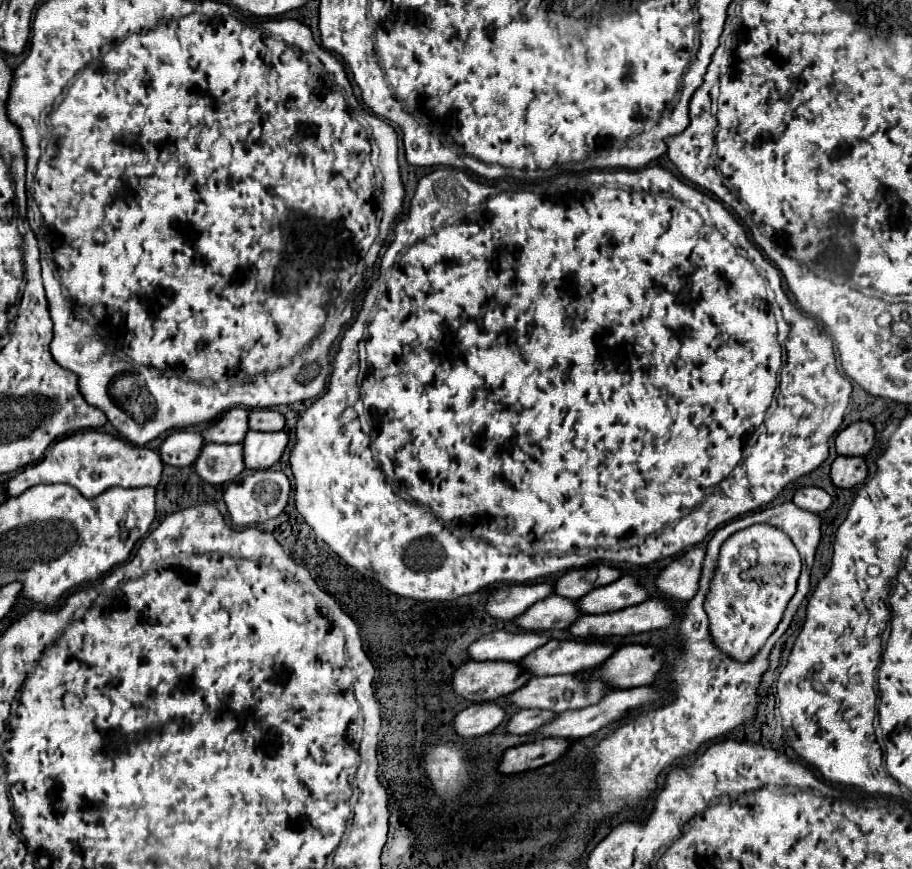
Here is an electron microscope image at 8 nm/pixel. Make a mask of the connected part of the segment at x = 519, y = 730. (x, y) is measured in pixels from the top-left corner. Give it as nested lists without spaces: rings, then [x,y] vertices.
[[[519,710],[509,718],[505,730],[509,734],[531,734],[535,732],[535,728],[539,728],[539,724],[545,724],[547,720],[551,720],[551,716],[555,714],[547,710]]]

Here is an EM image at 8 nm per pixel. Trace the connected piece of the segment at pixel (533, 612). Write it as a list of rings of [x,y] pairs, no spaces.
[[[547,596],[517,616],[513,624],[527,632],[565,630],[579,616],[581,612],[575,608],[575,600],[559,600],[559,596]]]

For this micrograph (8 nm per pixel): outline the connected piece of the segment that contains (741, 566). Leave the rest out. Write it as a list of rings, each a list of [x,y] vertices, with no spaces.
[[[761,524],[737,532],[735,538],[727,538],[719,550],[715,578],[709,584],[709,592],[703,604],[709,616],[709,634],[713,638],[713,644],[719,650],[723,650],[731,660],[749,662],[763,648],[767,638],[775,632],[777,624],[781,622],[783,612],[795,594],[799,572],[801,572],[799,552],[793,548],[791,540],[787,540],[787,536],[783,536],[783,532],[779,532],[777,528]]]

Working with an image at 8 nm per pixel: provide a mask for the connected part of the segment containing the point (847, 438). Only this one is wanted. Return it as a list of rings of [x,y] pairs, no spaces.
[[[855,422],[835,436],[839,456],[865,456],[875,442],[875,428],[869,422]]]

